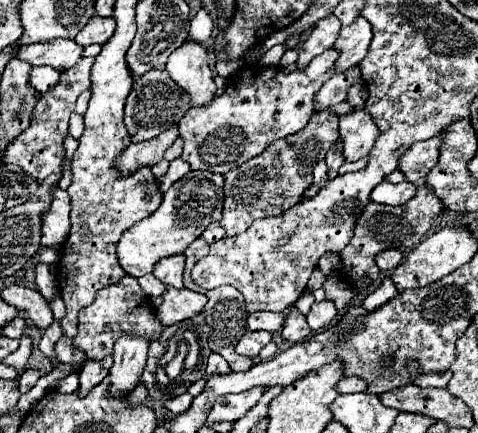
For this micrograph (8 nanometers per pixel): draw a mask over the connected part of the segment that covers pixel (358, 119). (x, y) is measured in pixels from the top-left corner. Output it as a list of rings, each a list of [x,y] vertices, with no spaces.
[[[354,110],[340,118],[340,136],[344,144],[344,158],[348,162],[356,162],[366,158],[380,134],[372,116],[364,110]]]

